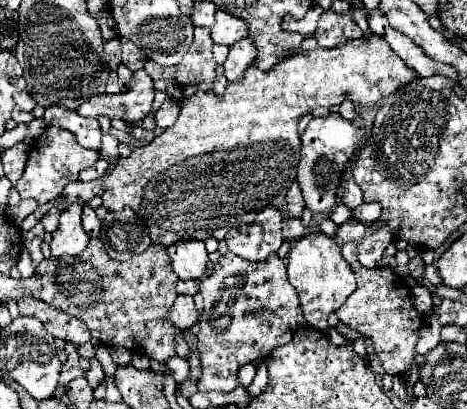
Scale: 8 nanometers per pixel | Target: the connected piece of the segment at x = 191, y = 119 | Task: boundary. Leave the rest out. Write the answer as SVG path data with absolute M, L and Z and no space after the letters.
M370 33L368 37L360 37L360 39L350 39L338 47L332 47L332 49L322 49L322 47L316 47L312 51L300 51L284 61L280 61L278 65L274 65L274 69L268 69L268 71L260 71L258 67L250 67L246 71L246 77L238 83L228 83L226 91L222 95L216 95L212 91L196 91L190 99L186 99L182 103L182 109L180 109L180 115L178 115L178 121L176 125L168 127L162 135L158 135L152 143L148 143L146 147L138 147L132 151L130 157L118 157L118 163L116 165L110 165L108 173L106 173L106 179L104 179L104 193L102 193L102 199L104 199L104 207L110 209L110 211L116 211L116 209L122 209L124 205L126 207L132 207L136 213L142 213L142 219L146 221L150 233L152 235L152 241L154 243L162 243L162 245L172 245L172 243L178 243L180 239L208 239L210 235L216 237L218 241L224 239L224 235L234 227L234 225L242 225L242 223L250 223L254 221L256 213L260 213L266 205L274 205L276 209L282 209L284 203L286 203L286 191L288 187L296 181L296 169L298 169L298 153L300 153L300 137L298 137L298 121L302 115L306 113L312 113L312 109L316 107L332 107L332 105L340 105L346 97L354 103L354 107L364 107L364 105L374 105L376 101L380 101L382 97L388 97L392 95L396 89L404 87L406 83L410 83L414 77L418 77L414 73L414 69L410 69L392 49L390 45L386 43L384 37L378 37L376 33Z

